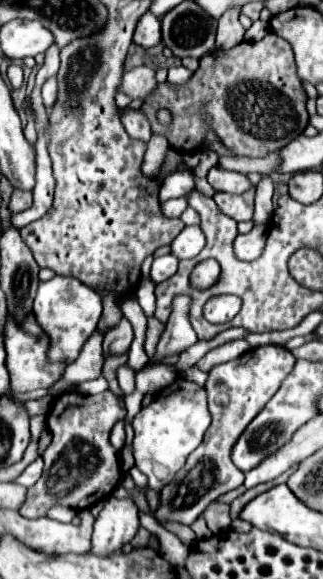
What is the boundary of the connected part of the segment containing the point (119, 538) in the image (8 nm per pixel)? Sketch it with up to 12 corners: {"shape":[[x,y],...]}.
{"shape":[[109,496],[89,552],[109,556],[137,534],[133,500]]}

